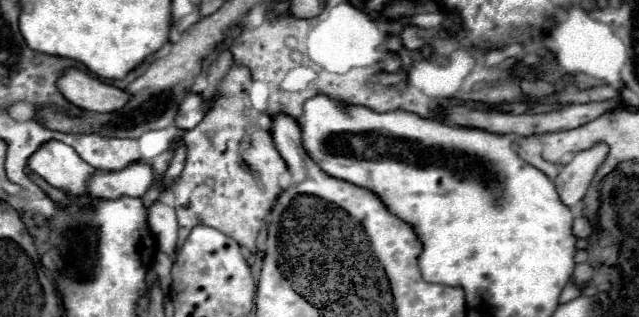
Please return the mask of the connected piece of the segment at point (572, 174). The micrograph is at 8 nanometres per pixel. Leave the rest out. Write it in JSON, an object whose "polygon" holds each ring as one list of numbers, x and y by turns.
{"polygon":[[597,143,591,149,579,151,569,165,561,167,555,179,555,187,565,205,573,207,583,199,583,195,591,185,591,179,595,177,597,169,603,165,607,153,609,147,605,143]]}

